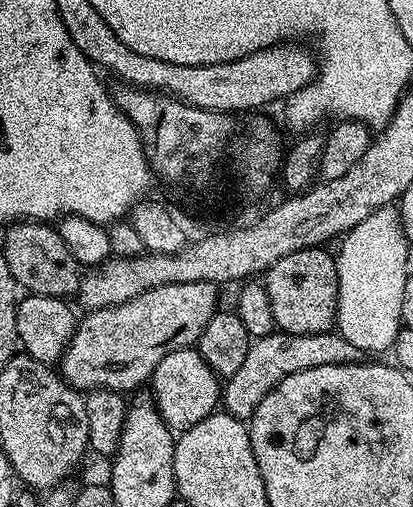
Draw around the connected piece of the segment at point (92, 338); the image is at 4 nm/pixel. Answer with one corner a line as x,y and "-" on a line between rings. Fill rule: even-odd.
210,281
194,283
170,283
162,287
148,289
139,293
121,305
110,309
93,309
88,318
81,320
76,326
76,334
68,345
63,357
58,362
59,372
65,381
75,389
91,391
94,389
113,389
116,393
131,394
131,389
139,385
147,386
152,379
152,372
170,355
170,351
178,351
195,346
199,342
206,323
218,311
216,305
217,286

